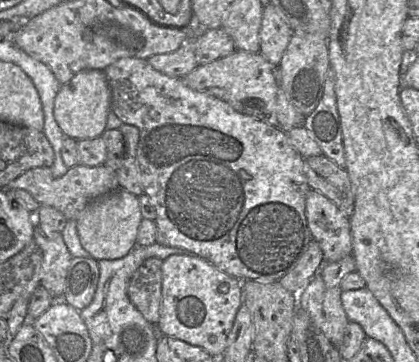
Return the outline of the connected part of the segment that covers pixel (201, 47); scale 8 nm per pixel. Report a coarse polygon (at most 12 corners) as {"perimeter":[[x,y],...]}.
{"perimeter":[[224,28],[208,29],[194,39],[199,65],[236,51]]}

